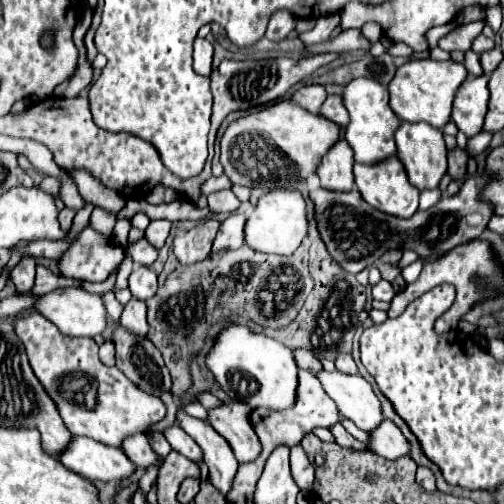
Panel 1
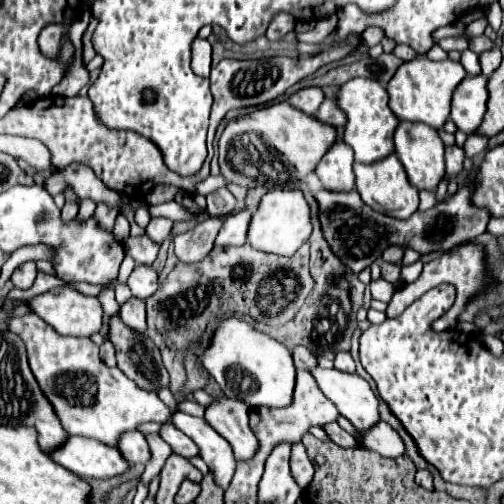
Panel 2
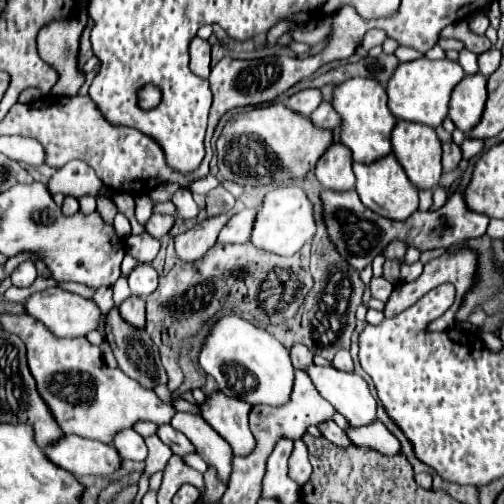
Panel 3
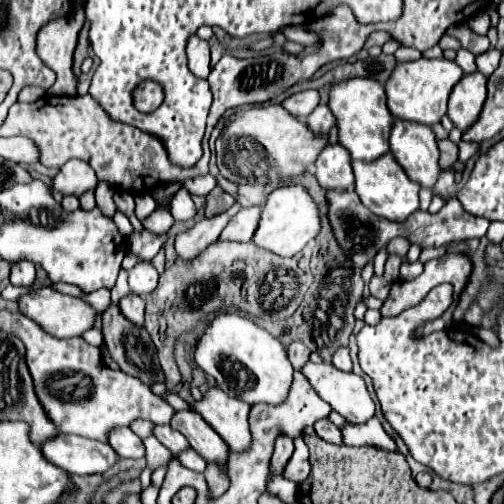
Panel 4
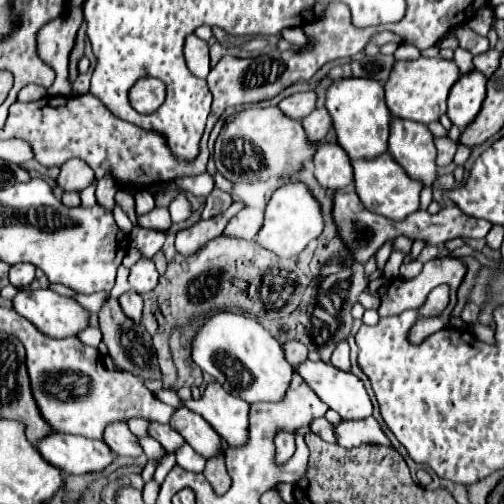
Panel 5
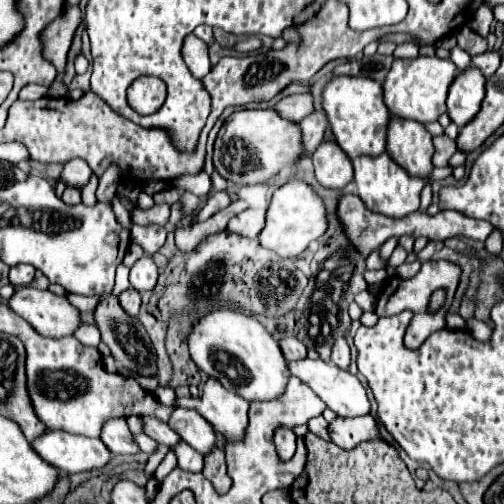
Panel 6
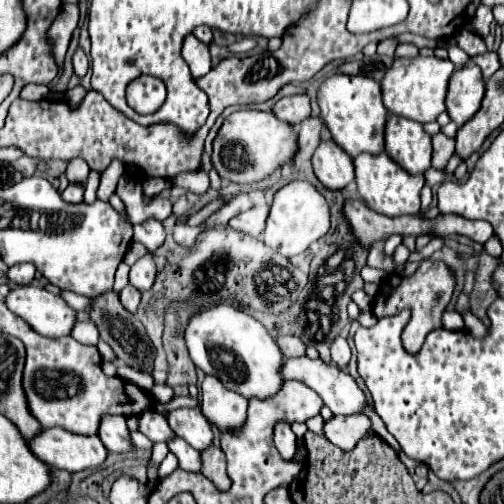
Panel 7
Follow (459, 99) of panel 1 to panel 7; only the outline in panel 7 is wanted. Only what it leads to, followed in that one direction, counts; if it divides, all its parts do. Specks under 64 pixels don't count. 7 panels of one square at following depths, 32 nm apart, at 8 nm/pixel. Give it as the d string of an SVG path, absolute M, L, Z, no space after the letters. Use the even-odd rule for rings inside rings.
M470 60L466 66L456 70L448 82L448 94L446 94L448 116L458 126L462 126L478 112L482 98L484 98L482 72Z

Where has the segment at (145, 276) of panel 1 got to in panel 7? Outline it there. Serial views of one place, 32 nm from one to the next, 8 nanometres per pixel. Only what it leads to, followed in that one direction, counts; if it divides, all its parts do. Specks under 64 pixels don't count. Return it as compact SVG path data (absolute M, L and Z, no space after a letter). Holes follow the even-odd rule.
M152 254L142 256L130 268L130 284L136 286L140 292L150 290L154 284L154 278L156 278L156 264L152 260Z

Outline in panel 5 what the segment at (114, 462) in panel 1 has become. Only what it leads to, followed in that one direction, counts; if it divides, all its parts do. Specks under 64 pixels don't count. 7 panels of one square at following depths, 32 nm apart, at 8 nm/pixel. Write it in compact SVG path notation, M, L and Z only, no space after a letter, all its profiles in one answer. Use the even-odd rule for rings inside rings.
M52 432L36 442L42 458L68 474L100 472L112 460L112 450L102 440L90 440L84 436Z

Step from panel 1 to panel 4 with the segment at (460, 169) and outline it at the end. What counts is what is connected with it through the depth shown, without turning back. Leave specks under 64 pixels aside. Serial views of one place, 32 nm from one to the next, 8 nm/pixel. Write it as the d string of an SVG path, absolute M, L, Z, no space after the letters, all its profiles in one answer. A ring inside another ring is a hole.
M444 138L444 140L438 140L438 148L440 148L440 158L438 158L438 164L442 170L448 170L454 162L456 162L456 156L458 156L458 148L452 140Z

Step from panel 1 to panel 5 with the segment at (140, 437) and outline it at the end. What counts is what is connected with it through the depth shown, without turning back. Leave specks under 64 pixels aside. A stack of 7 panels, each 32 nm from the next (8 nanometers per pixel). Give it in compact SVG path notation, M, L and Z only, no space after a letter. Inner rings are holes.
M112 422L106 426L104 430L104 438L102 438L108 448L114 452L114 454L120 454L120 456L140 456L142 454L142 448L136 440L136 436L128 430L128 424L126 422Z

